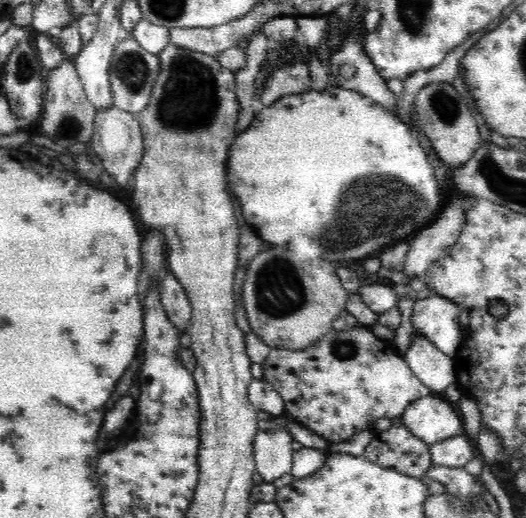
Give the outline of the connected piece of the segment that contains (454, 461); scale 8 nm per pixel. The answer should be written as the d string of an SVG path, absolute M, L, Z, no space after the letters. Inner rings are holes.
M463 433L433 444L430 447L432 466L464 467L473 459L473 444Z

